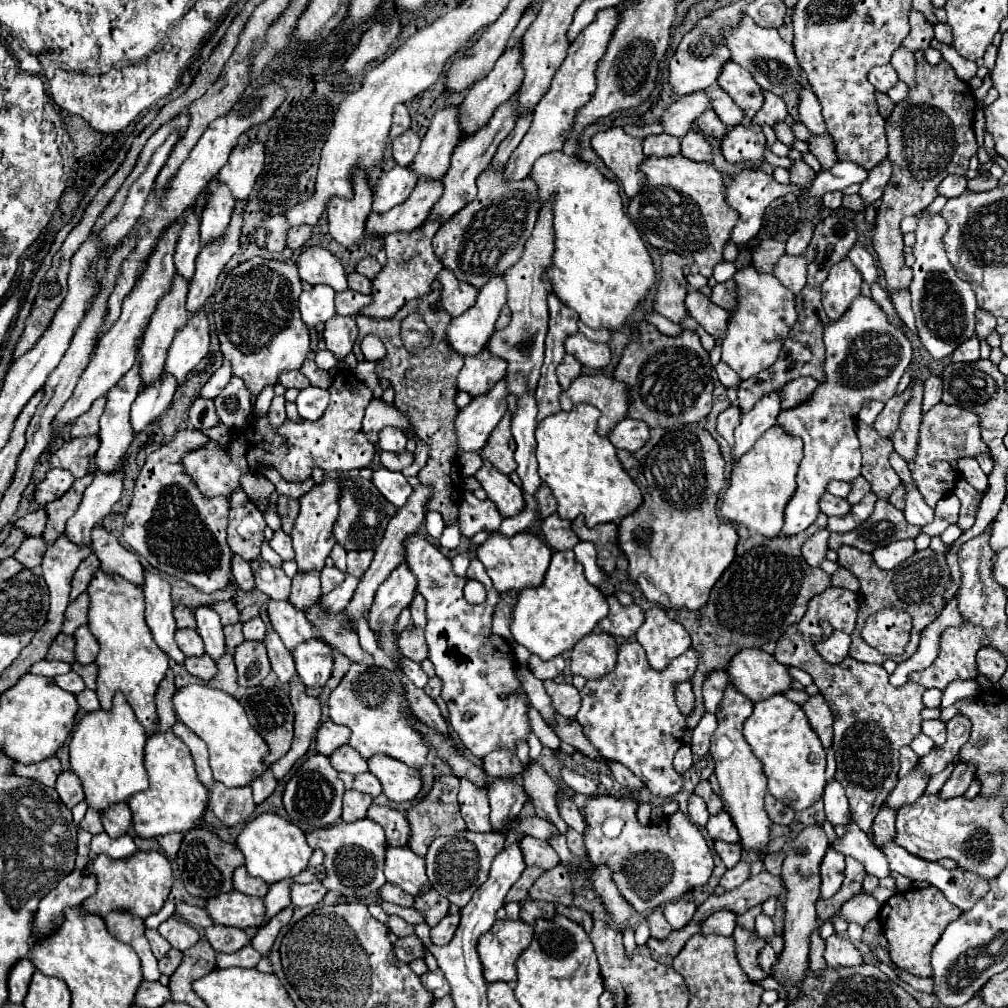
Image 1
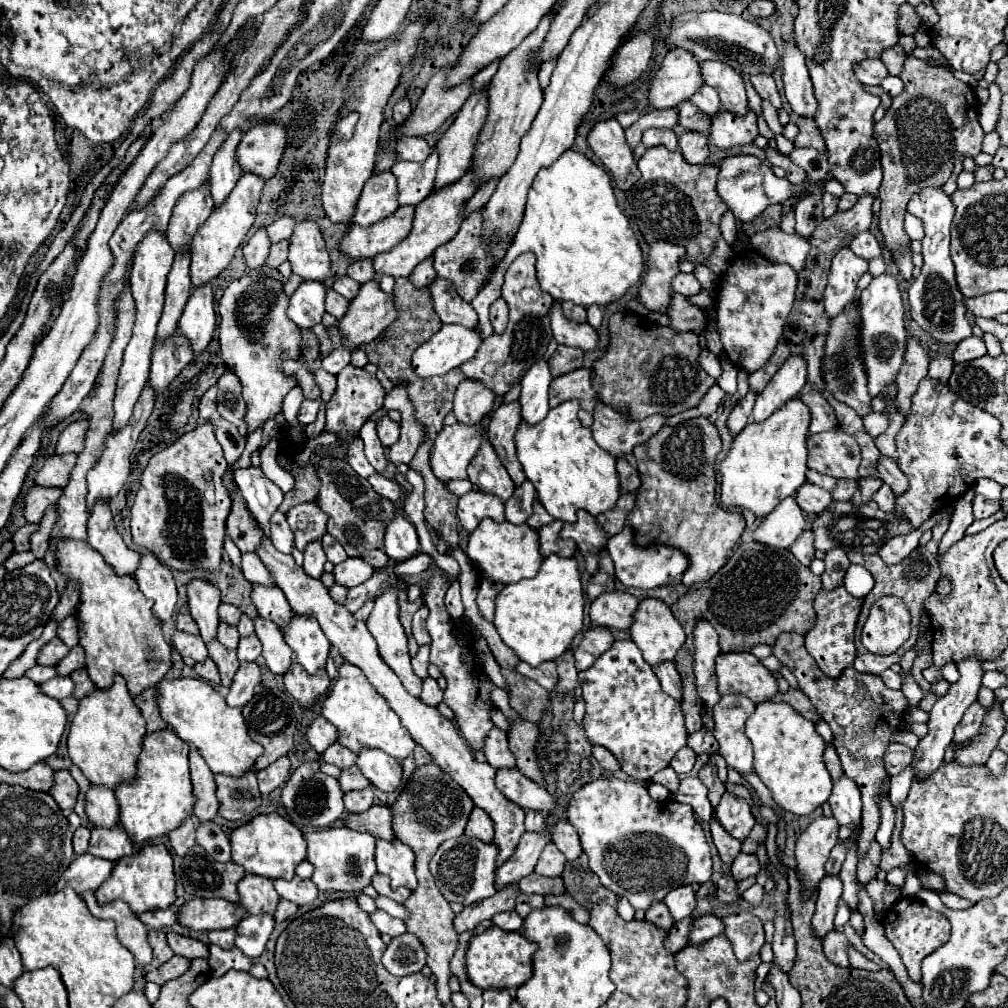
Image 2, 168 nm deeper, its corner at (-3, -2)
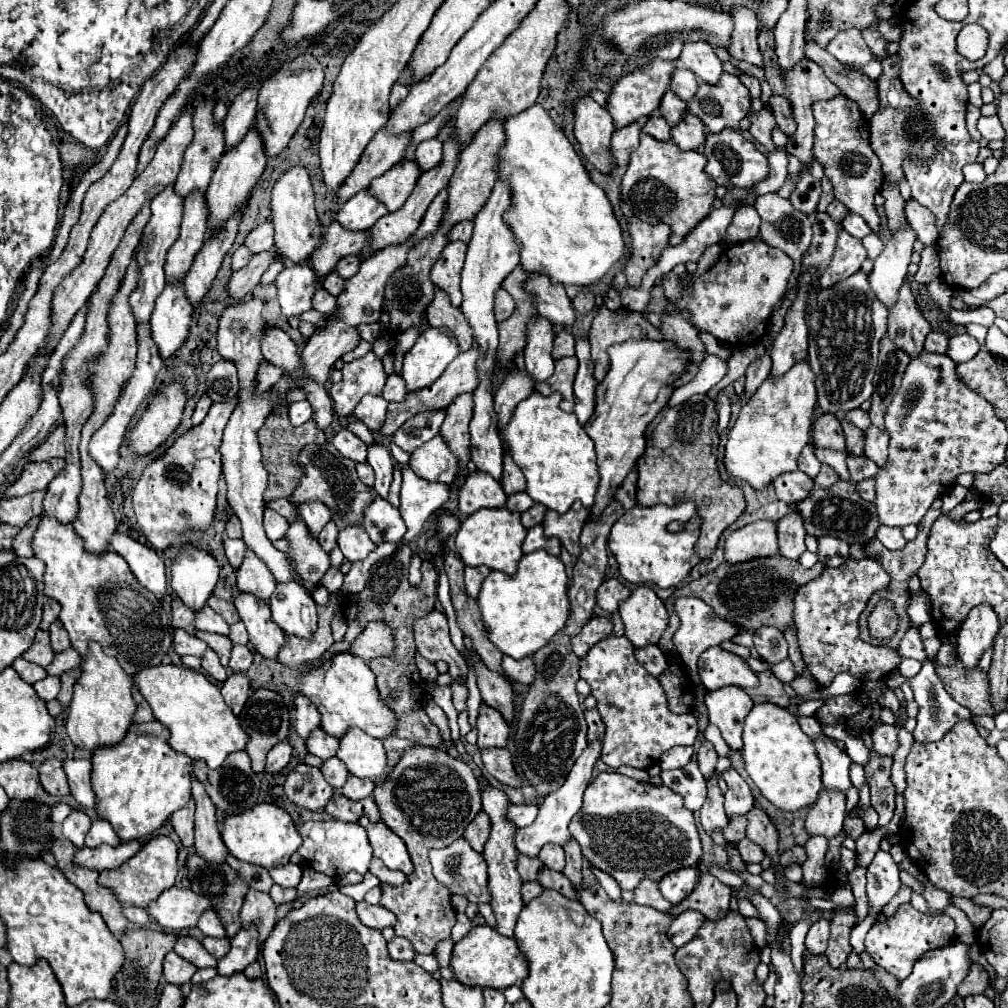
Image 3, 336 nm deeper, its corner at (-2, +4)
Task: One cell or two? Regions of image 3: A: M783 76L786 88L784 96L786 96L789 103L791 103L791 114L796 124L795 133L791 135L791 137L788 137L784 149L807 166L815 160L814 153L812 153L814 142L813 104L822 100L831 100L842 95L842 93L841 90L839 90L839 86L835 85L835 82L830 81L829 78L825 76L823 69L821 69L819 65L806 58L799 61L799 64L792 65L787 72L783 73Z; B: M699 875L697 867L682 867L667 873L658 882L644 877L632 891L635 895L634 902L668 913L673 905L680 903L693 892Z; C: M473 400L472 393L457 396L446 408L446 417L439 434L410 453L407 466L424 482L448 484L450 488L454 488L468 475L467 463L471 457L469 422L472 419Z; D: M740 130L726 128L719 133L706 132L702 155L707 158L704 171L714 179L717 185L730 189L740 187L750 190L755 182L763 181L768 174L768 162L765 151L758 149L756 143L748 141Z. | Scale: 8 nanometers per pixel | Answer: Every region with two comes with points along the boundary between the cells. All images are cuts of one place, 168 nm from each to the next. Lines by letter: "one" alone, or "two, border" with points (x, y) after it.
A: one
B: two, border (658, 882), (658, 890), (671, 906)
C: two, border (438, 435), (442, 438), (457, 464), (457, 473), (449, 485)
D: one

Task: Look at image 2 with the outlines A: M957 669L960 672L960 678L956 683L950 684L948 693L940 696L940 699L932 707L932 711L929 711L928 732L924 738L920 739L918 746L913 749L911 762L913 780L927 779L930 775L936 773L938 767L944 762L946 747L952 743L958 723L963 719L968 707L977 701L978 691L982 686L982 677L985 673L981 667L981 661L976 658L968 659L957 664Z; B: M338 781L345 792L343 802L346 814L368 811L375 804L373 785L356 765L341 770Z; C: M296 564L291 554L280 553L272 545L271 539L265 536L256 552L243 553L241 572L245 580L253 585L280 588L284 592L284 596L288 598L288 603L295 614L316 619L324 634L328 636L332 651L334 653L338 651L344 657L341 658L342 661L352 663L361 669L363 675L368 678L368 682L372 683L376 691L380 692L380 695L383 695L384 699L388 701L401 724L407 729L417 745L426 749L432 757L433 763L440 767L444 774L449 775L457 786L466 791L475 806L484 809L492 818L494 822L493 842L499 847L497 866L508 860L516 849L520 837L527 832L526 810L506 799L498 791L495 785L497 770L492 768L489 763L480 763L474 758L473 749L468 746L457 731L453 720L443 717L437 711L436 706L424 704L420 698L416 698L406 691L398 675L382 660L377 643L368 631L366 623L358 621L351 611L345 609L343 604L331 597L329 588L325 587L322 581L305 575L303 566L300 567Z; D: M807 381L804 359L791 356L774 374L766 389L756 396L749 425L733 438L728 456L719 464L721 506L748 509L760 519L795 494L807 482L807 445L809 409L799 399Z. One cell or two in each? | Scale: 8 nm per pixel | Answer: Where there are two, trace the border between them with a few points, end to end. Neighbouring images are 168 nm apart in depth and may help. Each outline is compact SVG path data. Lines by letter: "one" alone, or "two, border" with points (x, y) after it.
A: one
B: two, border (372, 788), (365, 787), (361, 790), (345, 792)
C: two, border (256, 552), (255, 554), (274, 576), (277, 586)
D: two, border (798, 397), (795, 396), (788, 400), (761, 422), (749, 422)

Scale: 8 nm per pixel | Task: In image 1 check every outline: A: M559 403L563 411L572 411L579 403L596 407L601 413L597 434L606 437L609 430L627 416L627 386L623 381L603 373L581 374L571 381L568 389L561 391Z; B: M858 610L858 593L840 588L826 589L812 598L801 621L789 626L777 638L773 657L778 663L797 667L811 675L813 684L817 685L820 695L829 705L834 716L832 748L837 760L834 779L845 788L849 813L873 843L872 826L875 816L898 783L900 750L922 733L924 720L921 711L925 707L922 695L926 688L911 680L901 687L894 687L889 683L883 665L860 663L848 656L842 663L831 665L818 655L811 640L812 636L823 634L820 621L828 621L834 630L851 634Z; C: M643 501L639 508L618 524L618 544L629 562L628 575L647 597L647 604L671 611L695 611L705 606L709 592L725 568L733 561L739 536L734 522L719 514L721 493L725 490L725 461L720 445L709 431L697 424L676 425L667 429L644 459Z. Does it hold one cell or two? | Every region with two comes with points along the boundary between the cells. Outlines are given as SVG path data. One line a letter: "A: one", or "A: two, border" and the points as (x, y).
A: one
B: one
C: one

